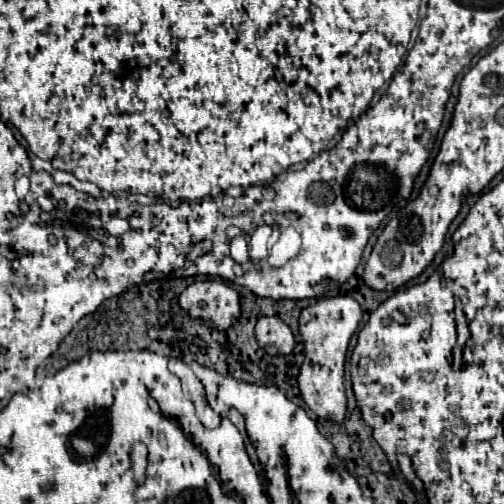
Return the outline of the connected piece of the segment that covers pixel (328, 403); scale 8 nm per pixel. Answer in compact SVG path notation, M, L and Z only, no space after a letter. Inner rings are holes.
M326 297L302 309L299 317L299 331L305 346L305 359L298 377L300 395L306 405L322 419L342 423L346 413L344 393L344 361L348 341L358 329L362 309L352 297Z

